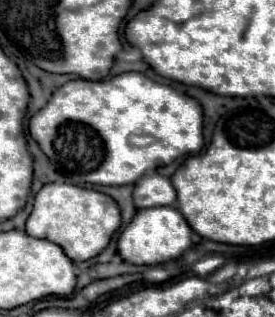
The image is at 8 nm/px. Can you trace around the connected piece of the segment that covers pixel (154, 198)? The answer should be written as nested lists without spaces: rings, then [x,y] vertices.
[[[146,173],[142,179],[138,179],[132,191],[132,199],[138,209],[176,203],[176,195],[170,179],[158,173]]]

